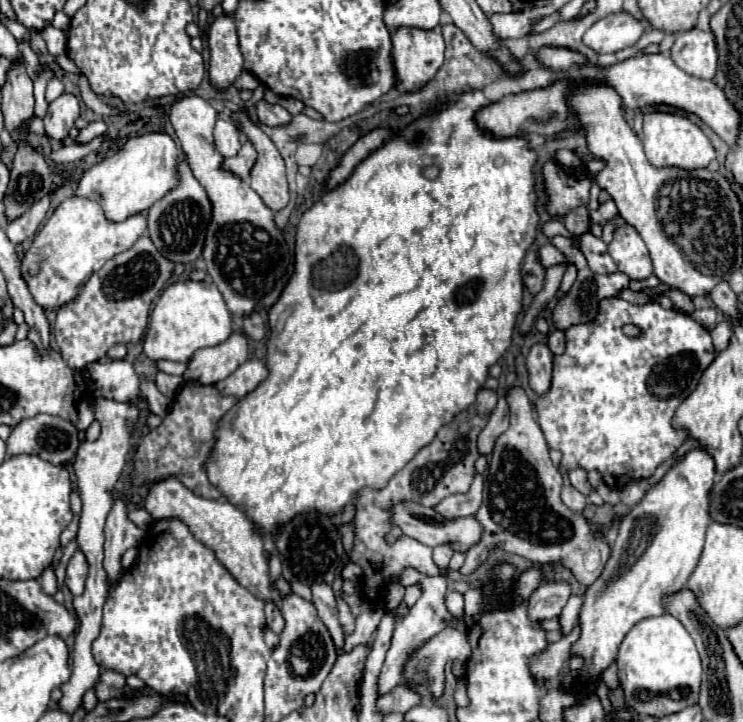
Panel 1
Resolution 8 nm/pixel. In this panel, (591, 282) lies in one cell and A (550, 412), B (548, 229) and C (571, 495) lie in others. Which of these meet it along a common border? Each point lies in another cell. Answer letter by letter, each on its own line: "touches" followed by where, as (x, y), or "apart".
A: touches (594, 317)
B: touches (562, 236)
C: apart

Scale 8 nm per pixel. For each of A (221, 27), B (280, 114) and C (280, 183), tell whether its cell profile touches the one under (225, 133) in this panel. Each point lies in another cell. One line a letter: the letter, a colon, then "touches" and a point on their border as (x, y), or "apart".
A: apart
B: apart
C: touches (234, 122)

